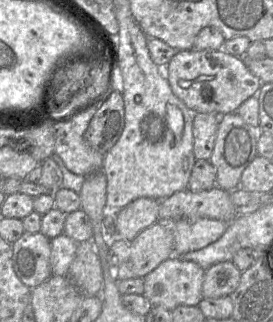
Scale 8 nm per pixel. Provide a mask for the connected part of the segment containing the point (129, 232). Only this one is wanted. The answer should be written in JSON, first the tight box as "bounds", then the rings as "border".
{"bounds":[115,197,160,239],"border":[[[142,197],[115,211],[115,237],[133,239],[141,231],[158,222],[160,201]]]}

